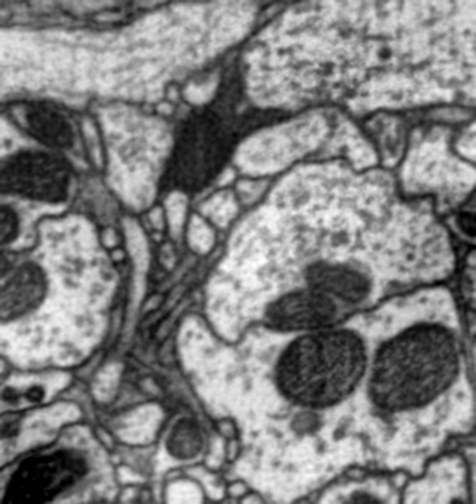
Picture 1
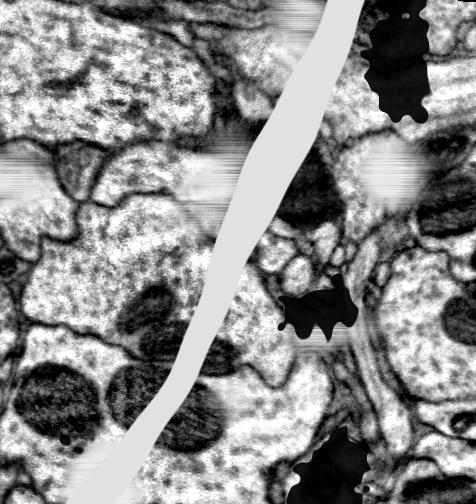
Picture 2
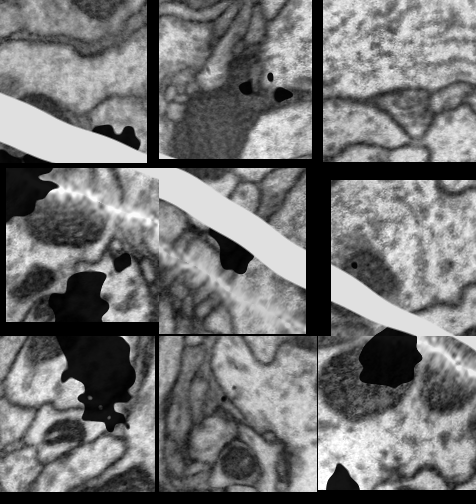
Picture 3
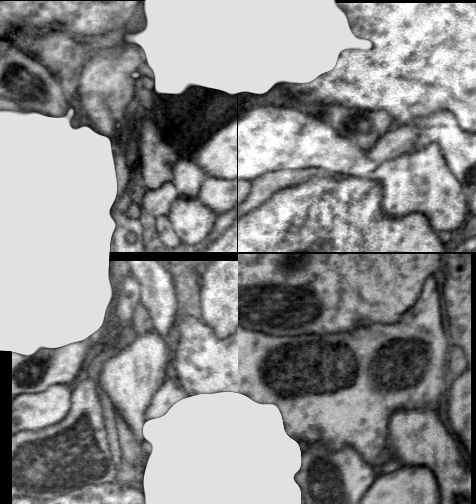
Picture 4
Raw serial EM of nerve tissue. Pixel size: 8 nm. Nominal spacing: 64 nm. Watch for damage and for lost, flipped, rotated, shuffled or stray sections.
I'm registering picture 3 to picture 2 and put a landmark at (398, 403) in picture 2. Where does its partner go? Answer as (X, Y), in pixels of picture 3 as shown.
(140, 397)

